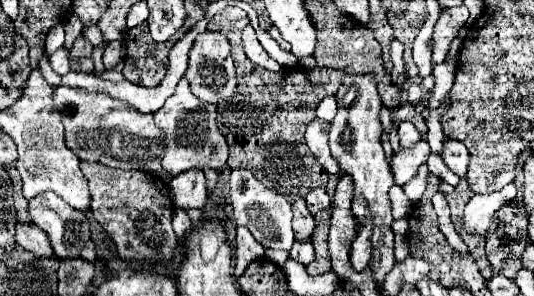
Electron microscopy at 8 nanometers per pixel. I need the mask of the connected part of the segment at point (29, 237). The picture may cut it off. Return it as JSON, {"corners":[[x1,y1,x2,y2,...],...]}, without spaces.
{"corners":[[16,221,16,245,24,247,26,251,32,251,36,255,52,255,52,247,50,247,50,241,48,241,48,235,36,227,34,223,22,223,22,221]]}

